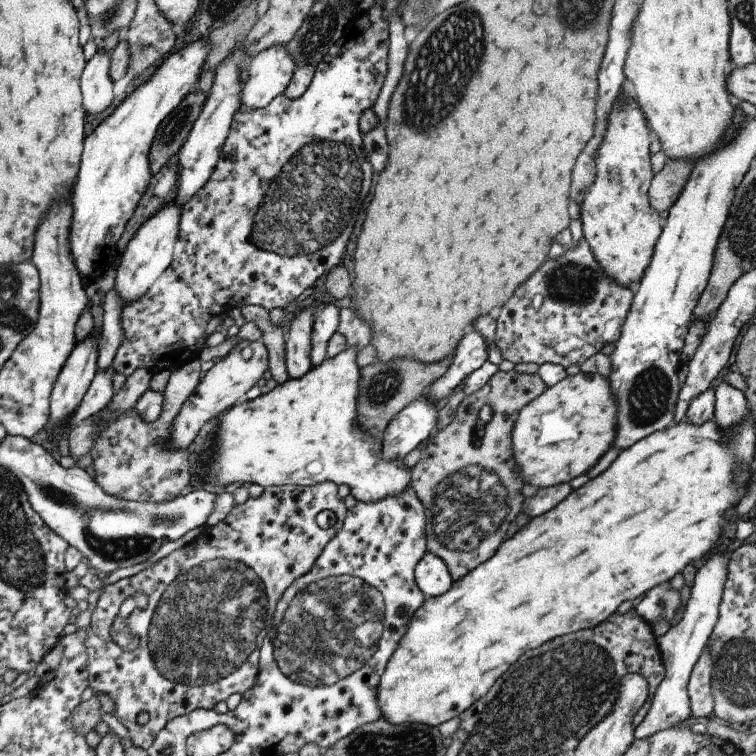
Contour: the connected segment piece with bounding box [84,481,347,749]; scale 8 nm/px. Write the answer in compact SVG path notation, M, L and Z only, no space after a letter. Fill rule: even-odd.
M321 481L313 486L284 486L277 485L274 487L263 487L263 491L257 497L248 497L243 503L233 505L227 516L221 522L210 525L205 524L203 531L201 531L194 539L189 541L184 546L173 550L165 557L155 561L150 567L147 567L138 573L119 579L113 584L105 585L97 596L96 606L93 608L90 616L90 623L85 631L84 647L87 655L86 671L87 687L91 688L96 694L103 694L107 696L114 704L114 713L112 714L117 720L125 726L127 736L130 744L142 749L148 749L155 738L155 735L163 728L172 718L181 716L193 709L212 709L217 702L224 700L233 694L233 692L245 692L253 686L255 675L258 669L258 654L262 641L268 637L271 624L272 614L276 602L284 593L284 590L301 575L304 575L311 565L315 562L317 555L321 549L327 544L327 541L341 528L342 520L345 518L347 508L343 505L343 500L337 499L337 485L333 481ZM323 510L330 510L335 516L335 522L329 528L320 528L315 523L315 516L318 512ZM134 592L142 592L146 596L147 606L141 609L135 609L131 619L128 619L126 625L131 634L138 639L137 646L134 649L128 650L119 648L110 637L110 626L114 619L115 612L117 612L120 604ZM145 712L147 714L147 722L145 724L138 724L137 714Z

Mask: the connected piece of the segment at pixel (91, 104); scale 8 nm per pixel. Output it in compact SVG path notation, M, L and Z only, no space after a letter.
M95 51L88 58L80 74L82 106L88 114L99 114L113 100L111 80L108 75L110 51Z

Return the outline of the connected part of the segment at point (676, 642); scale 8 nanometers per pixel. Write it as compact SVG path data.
M717 552L696 566L690 594L683 608L680 621L669 627L665 634L656 638L656 645L664 666L664 675L651 698L650 707L634 727L634 738L644 739L650 734L662 731L683 722L690 716L690 702L687 692L691 669L707 644L718 617L718 604L726 581L729 553Z

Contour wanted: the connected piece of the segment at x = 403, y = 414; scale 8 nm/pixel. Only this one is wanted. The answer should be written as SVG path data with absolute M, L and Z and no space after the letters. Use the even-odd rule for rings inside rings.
M421 396L412 400L387 423L380 444L380 457L384 461L402 459L435 432L437 412L434 404L426 396Z

